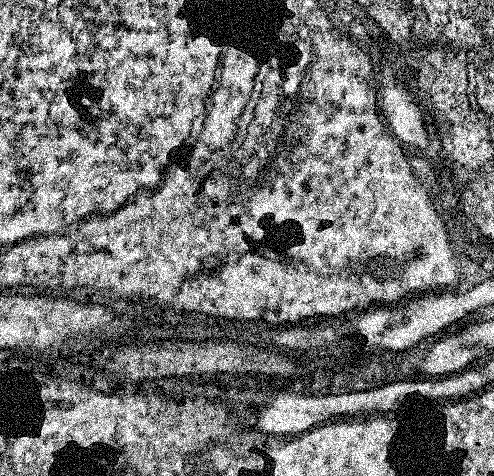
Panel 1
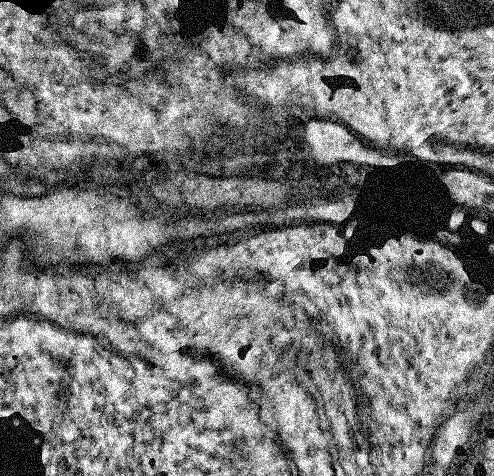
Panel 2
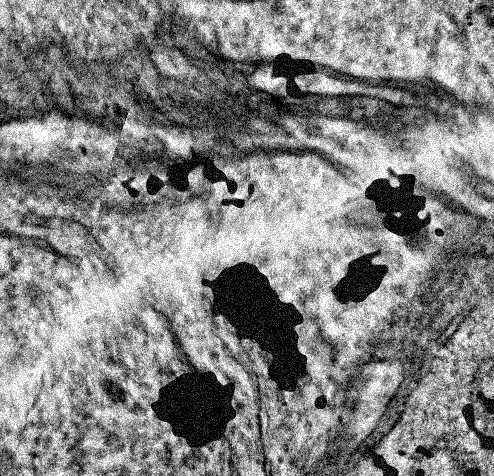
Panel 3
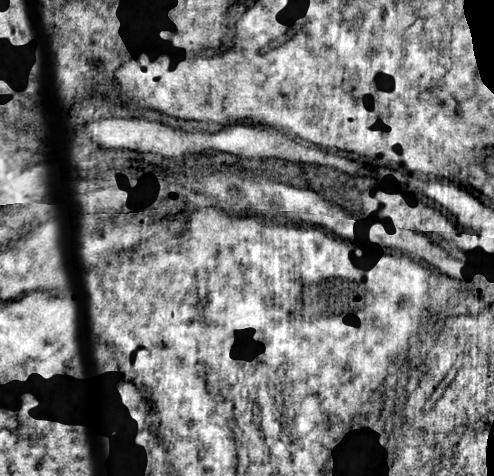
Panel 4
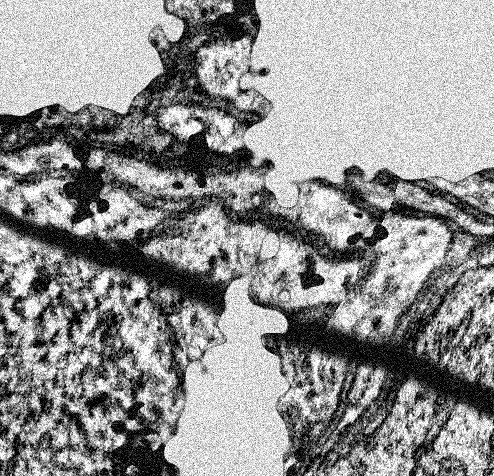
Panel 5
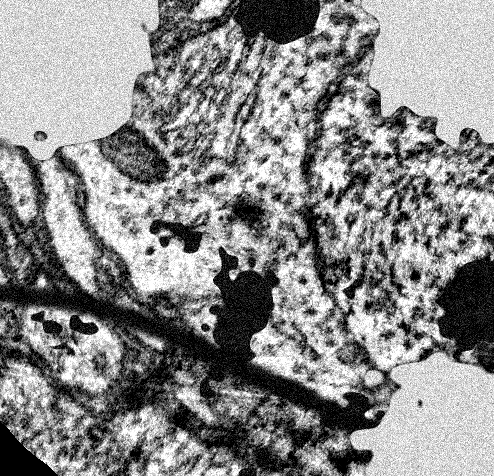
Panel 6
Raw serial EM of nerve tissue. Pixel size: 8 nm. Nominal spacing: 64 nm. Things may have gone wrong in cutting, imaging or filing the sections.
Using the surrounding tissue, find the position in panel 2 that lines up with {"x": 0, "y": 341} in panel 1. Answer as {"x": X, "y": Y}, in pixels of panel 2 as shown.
{"x": 37, "y": 205}

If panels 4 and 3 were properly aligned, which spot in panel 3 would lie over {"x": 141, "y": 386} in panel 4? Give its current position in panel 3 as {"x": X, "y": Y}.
{"x": 160, "y": 314}

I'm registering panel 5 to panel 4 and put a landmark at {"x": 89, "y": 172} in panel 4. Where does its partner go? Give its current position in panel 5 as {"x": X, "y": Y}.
{"x": 167, "y": 164}

